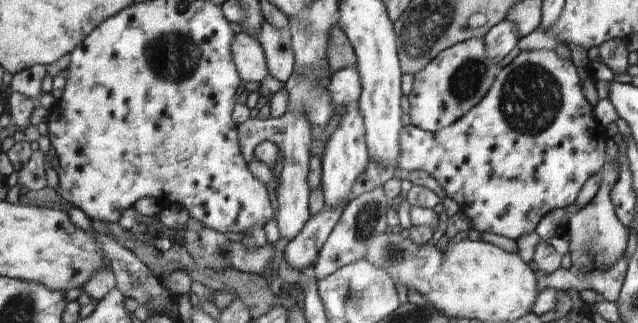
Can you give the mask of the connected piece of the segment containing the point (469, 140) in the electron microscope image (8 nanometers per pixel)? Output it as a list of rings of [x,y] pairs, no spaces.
[[[521,50],[497,76],[498,81],[493,81],[480,104],[440,132],[430,133],[412,124],[402,128],[397,176],[403,179],[416,170],[429,173],[470,221],[472,211],[474,217],[488,217],[490,211],[490,225],[476,231],[517,241],[522,235],[534,233],[540,219],[550,211],[576,201],[582,185],[604,165],[608,136],[605,127],[596,123],[592,115],[592,105],[584,95],[574,64],[570,59],[558,58],[554,50]]]

